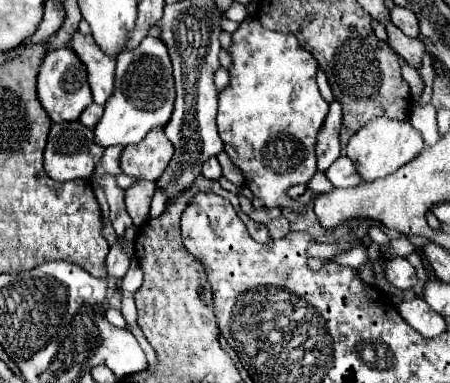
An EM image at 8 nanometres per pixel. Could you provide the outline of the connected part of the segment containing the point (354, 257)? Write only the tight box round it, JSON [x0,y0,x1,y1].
[333,247,367,269]

